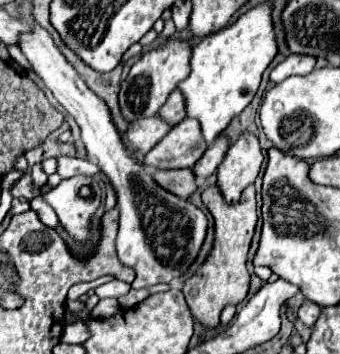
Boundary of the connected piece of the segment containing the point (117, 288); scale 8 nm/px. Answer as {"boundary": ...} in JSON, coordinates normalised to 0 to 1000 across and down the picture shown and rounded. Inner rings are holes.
{"boundary":[[[329,794],[329,799],[306,799],[294,811],[282,811],[282,833],[294,845],[306,839],[335,839],[335,845],[353,845],[359,833],[371,833],[382,822],[382,805],[376,799],[353,799],[353,794]]]}

